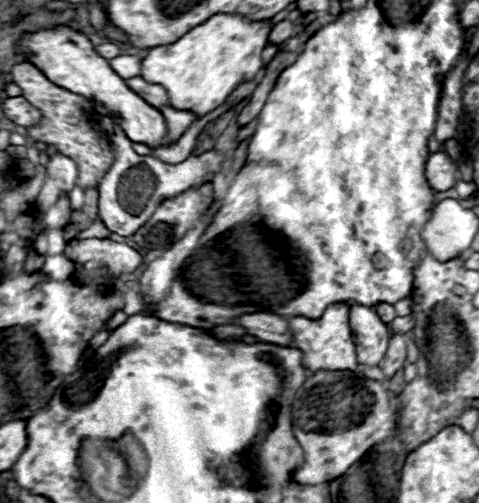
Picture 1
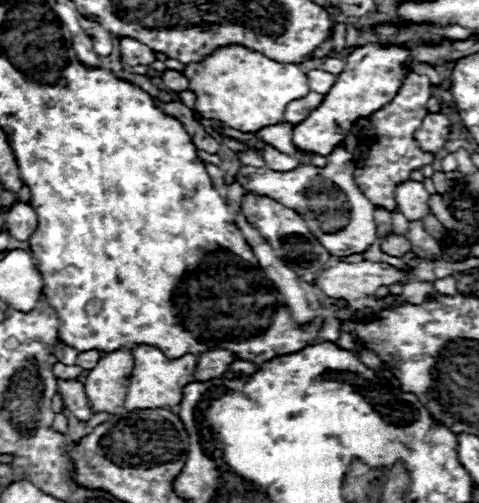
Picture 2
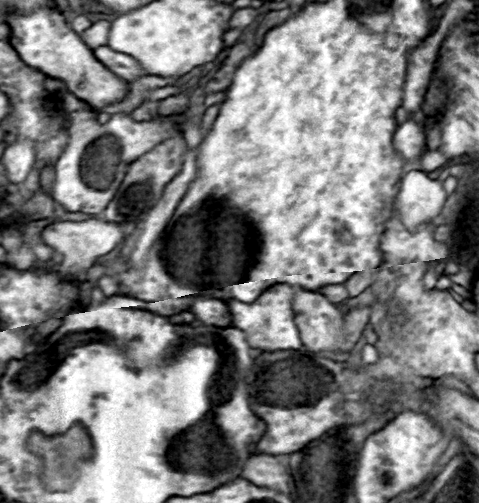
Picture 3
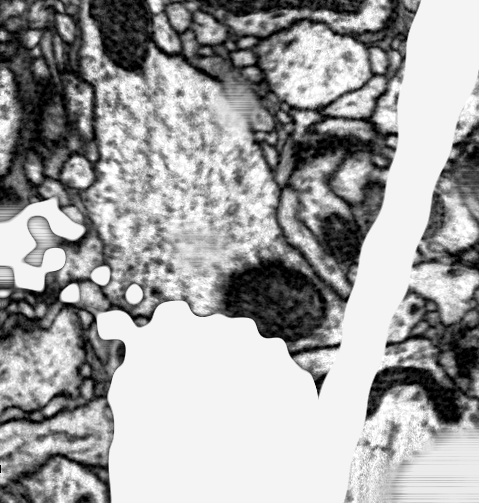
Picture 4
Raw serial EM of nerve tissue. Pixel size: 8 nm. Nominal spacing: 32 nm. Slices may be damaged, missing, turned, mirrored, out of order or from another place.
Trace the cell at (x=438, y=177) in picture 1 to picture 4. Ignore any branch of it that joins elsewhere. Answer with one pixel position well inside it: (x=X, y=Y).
(x=77, y=174)

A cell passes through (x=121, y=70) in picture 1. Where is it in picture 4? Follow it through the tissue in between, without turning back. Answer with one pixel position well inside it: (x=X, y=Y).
(x=378, y=59)

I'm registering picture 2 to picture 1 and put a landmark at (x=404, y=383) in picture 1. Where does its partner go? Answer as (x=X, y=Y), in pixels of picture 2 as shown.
(x=68, y=432)

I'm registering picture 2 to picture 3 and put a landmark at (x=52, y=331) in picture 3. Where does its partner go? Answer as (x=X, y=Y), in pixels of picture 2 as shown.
(x=371, y=366)

